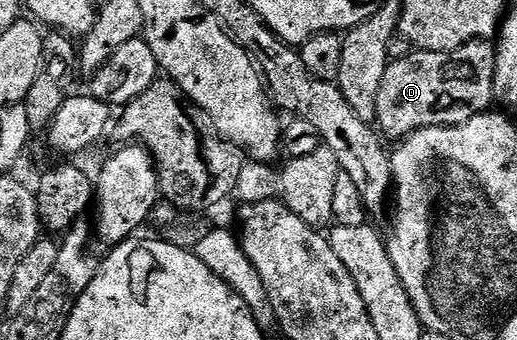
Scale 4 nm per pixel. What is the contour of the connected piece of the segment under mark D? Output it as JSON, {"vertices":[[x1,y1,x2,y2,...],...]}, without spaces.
{"vertices":[[472,40,453,52,413,50,406,58,391,61,386,78,382,78,382,90,378,92,375,123,379,131,389,141,399,142,423,128,453,128,489,111,494,104,497,51,497,45,492,40]]}

